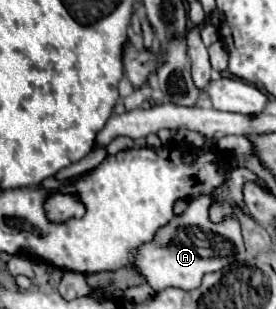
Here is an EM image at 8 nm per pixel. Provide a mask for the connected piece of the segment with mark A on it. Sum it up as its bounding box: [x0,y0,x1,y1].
[135,197,247,291]

